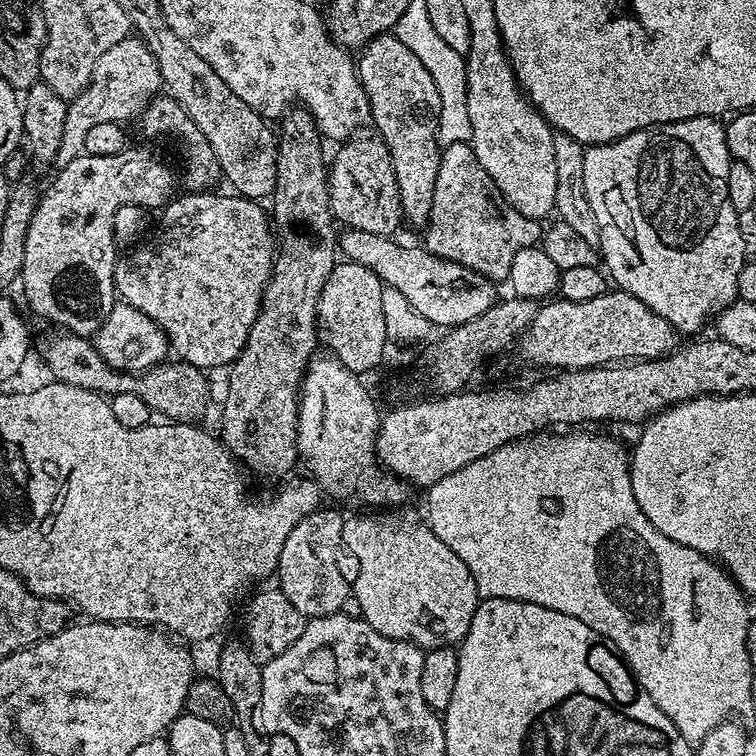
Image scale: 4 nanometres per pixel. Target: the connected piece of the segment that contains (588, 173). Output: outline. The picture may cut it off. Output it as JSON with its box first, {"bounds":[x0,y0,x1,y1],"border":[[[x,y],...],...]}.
{"bounds":[584,116,746,334],"border":[[[715,116],[655,124],[584,149],[586,198],[590,198],[590,210],[594,210],[600,227],[598,252],[611,283],[650,306],[680,334],[698,331],[738,299],[738,274],[746,259],[746,236],[740,229],[738,208],[728,197],[732,163],[724,124]]]}

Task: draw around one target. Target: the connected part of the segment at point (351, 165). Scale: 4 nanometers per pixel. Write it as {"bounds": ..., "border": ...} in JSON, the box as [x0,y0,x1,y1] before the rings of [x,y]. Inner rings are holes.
{"bounds":[329,132,403,236],"border":[[[360,132],[343,141],[329,173],[333,217],[345,227],[390,236],[403,223],[397,176],[390,162],[389,148],[378,134]],[[342,221],[342,222],[341,222]]]}

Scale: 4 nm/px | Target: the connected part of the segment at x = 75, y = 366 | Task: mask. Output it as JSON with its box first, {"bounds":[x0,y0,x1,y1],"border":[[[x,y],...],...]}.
{"bounds":[34,326,208,422],"border":[[[48,326],[40,337],[35,337],[34,348],[40,351],[44,364],[53,372],[55,379],[61,384],[78,386],[82,390],[99,392],[111,398],[119,392],[133,392],[150,406],[153,413],[162,415],[172,422],[196,422],[199,416],[208,408],[208,380],[205,369],[196,368],[192,364],[175,362],[161,362],[153,368],[146,368],[137,374],[134,372],[120,372],[112,368],[102,358],[95,343],[89,337],[80,336],[77,332],[70,332],[59,326]]]}

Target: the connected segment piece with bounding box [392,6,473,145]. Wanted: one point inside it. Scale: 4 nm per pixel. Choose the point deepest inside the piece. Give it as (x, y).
(447, 68)

